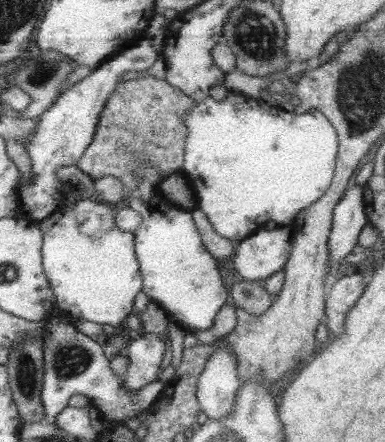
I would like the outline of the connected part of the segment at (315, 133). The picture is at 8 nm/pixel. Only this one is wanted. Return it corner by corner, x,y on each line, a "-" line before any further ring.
228,93
225,101
217,101
211,96
197,101
197,104
185,116
184,125
187,127
189,134
187,134
187,140
185,140
184,162
180,172
184,174
190,189
194,192
196,207
205,213
217,233
232,240
234,244
239,243
257,230
261,230
267,221
275,221
275,223
280,223
282,226
291,224
301,214
301,211
313,205
333,182
338,153
338,137
331,123
320,111
314,110
303,114
287,113
287,111
281,111
277,107
271,107
263,99
255,101
249,96

